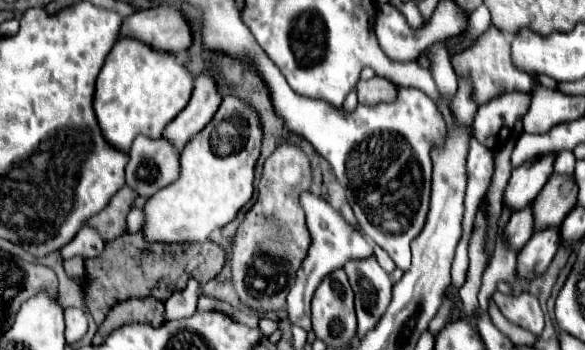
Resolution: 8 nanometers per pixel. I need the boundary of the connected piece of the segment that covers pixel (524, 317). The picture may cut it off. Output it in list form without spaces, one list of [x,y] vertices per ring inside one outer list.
[[[495,292],[493,300],[497,304],[497,308],[501,310],[501,314],[511,320],[513,324],[531,330],[533,334],[541,334],[543,332],[543,310],[537,302],[535,296],[531,296],[529,292],[523,292],[521,296],[509,296],[509,294],[501,294]]]

